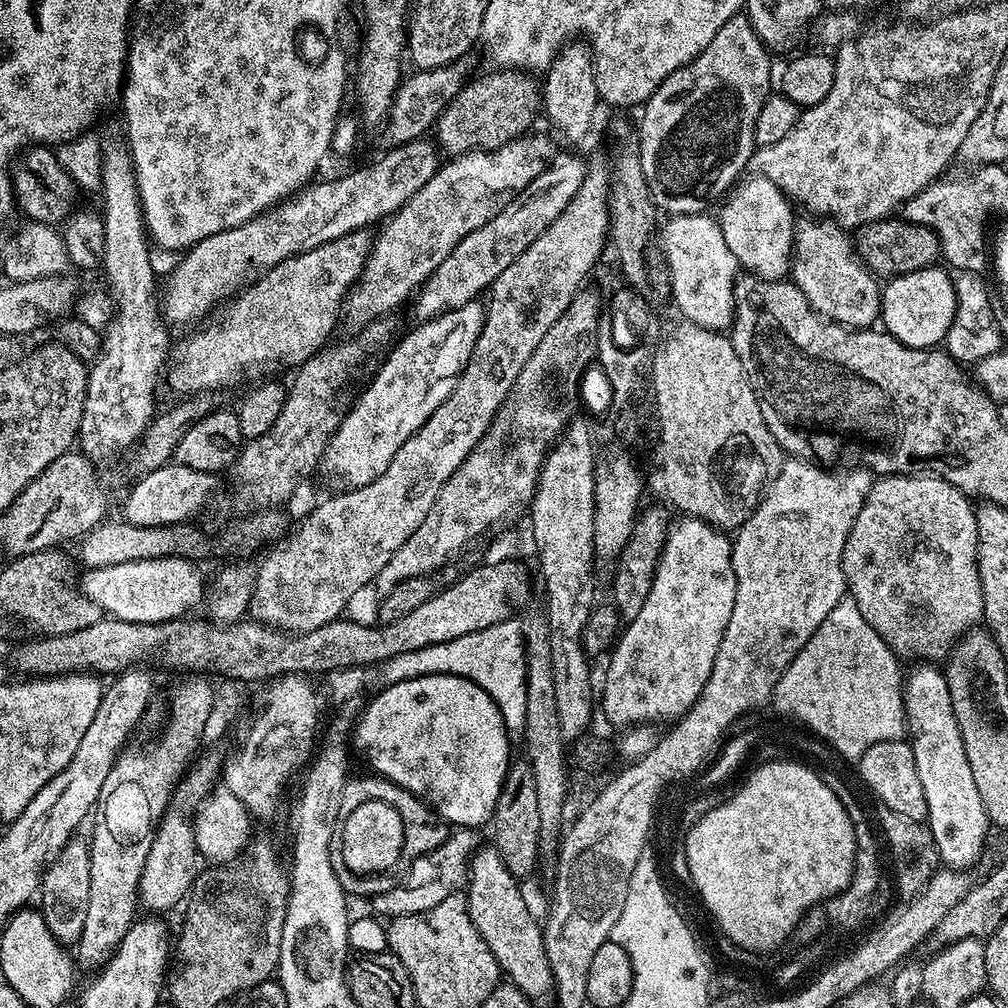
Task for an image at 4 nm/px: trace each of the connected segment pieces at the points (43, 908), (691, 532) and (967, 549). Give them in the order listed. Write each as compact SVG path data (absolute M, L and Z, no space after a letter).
M72 838L57 854L43 873L38 891L38 910L44 915L50 934L61 946L72 946L79 941L86 926L86 910L90 902L90 844L87 839Z
M681 517L680 521L671 523L660 552L659 562L656 564L655 574L652 577L652 584L646 594L646 602L642 602L642 610L638 610L636 616L627 621L626 627L619 633L618 639L611 649L608 660L608 673L604 676L604 697L599 697L598 704L604 707L604 716L612 724L619 726L635 726L638 724L651 725L652 720L670 720L676 722L680 717L690 711L694 702L702 694L702 690L707 686L710 678L710 670L714 666L714 658L718 654L718 646L722 642L722 634L726 634L726 622L730 622L730 610L734 610L734 594L736 593L736 579L734 578L732 562L731 539L721 529L716 529L704 520L692 517Z
M931 474L882 476L873 483L862 510L858 510L842 550L846 592L862 610L862 618L874 626L882 642L897 657L912 660L908 662L944 662L956 641L977 627L984 614L977 554L976 508L962 490Z

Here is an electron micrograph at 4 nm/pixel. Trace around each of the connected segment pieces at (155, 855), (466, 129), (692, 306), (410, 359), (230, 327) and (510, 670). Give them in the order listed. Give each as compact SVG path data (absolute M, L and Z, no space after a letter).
M165 815L159 821L156 837L150 846L146 864L140 874L138 900L141 905L149 908L149 913L164 914L167 908L183 901L192 887L198 871L198 853L195 846L195 834L189 817Z
M494 70L490 76L484 76L481 80L476 81L474 84L472 82L465 83L464 87L460 89L459 94L451 100L447 106L442 110L442 114L437 118L434 125L434 133L436 132L436 136L434 136L435 143L439 145L441 149L445 152L448 151L447 155L449 157L454 156L463 156L465 152L475 152L477 150L483 150L485 152L492 152L495 148L501 148L502 146L506 146L512 140L518 140L521 136L525 135L529 131L528 128L532 123L536 120L536 115L539 117L542 112L542 88L539 83L536 84L531 75L523 70Z
M669 215L659 229L658 240L664 243L662 255L668 262L672 300L679 315L706 330L723 333L731 329L736 316L738 265L730 246L726 246L726 238L722 238L719 219L708 215Z
M479 299L470 301L466 305L450 309L430 320L417 323L413 332L408 332L396 344L396 349L384 360L384 365L376 372L372 385L356 400L356 405L349 407L344 414L344 421L330 438L328 449L324 452L322 468L332 476L337 476L342 483L348 484L349 489L361 488L374 478L378 478L390 466L394 454L412 435L425 424L450 398L453 382L460 377L465 366L470 362L470 354L474 354L474 346L478 342L478 334L484 325L485 305Z
M361 230L334 238L324 245L278 262L263 276L257 277L239 295L227 301L228 309L221 320L206 325L201 332L194 333L189 340L171 349L170 363L166 368L166 384L168 380L174 391L183 394L208 394L211 388L226 387L232 372L244 372L247 368L261 368L264 372L272 372L275 368L299 369L300 365L305 364L333 339L331 336L336 328L336 319L339 316L341 319L346 297L364 273L364 264L372 252L373 237L368 234Z
M519 619L503 620L494 626L486 626L486 630L478 630L474 634L462 634L462 638L454 638L438 646L426 646L422 650L410 650L406 654L398 654L383 661L378 671L385 685L430 674L464 676L467 680L482 686L482 690L490 694L490 698L498 707L502 704L512 704L512 734L523 733L526 722L527 662Z

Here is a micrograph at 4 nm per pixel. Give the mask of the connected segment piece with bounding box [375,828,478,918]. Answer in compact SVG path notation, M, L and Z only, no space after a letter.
M456 828L444 839L442 846L438 846L432 852L426 853L425 856L411 861L407 865L408 877L401 884L394 885L389 892L382 893L383 891L381 891L375 897L375 899L377 898L377 910L375 909L375 911L384 918L422 914L426 910L438 906L438 902L450 898L450 894L461 891L468 879L468 863L472 860L473 849L478 844L476 836L475 831L467 828Z

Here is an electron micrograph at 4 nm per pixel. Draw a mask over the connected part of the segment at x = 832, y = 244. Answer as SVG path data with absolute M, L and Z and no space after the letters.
M803 218L797 219L796 233L792 243L792 267L790 269L791 283L802 290L802 294L810 302L810 306L834 324L843 324L857 330L867 329L877 323L880 314L880 298L882 295L882 284L877 277L873 276L863 260L859 251L854 250L854 240L845 229L833 220L827 218Z

